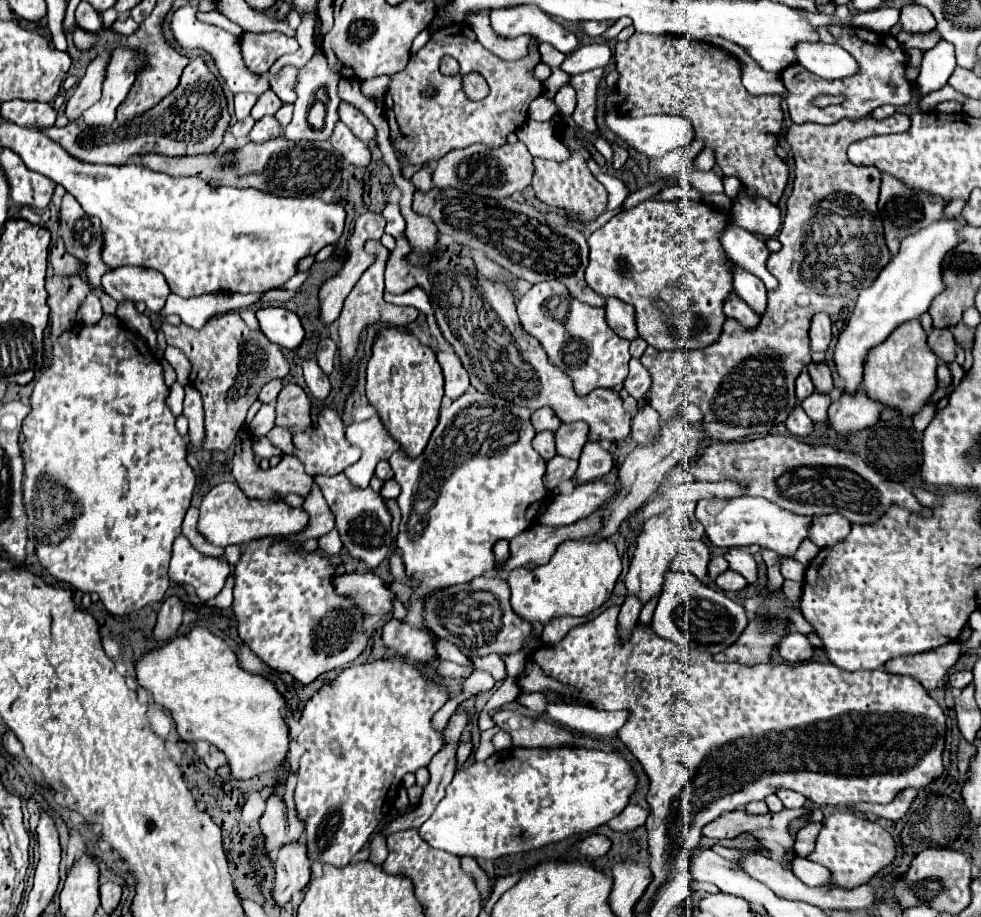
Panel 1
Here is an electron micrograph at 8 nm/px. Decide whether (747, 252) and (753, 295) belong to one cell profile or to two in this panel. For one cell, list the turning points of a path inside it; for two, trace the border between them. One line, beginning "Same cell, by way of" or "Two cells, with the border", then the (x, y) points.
Two cells, with the border (730, 261), (735, 262), (735, 264), (742, 266), (747, 272), (751, 272), (751, 274), (760, 278), (760, 281), (763, 281), (768, 291)

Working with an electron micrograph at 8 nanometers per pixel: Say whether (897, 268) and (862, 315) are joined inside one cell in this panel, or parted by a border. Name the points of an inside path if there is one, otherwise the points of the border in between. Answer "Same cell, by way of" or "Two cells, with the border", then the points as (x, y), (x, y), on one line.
Same cell, by way of (882, 301)

